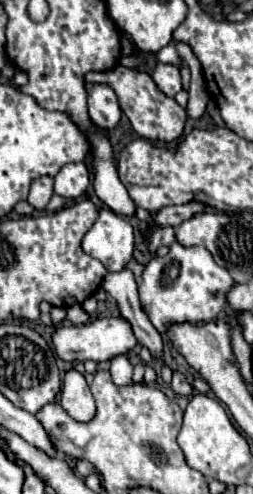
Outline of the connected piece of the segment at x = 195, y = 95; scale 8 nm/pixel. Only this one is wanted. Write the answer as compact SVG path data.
M178 43L176 45L180 57L188 63L190 71L192 71L192 83L190 83L190 99L188 99L188 115L192 119L198 119L204 115L206 111L206 103L208 103L208 93L206 93L206 87L204 87L204 79L202 79L202 67L200 67L200 61L194 57L192 49L184 43Z

